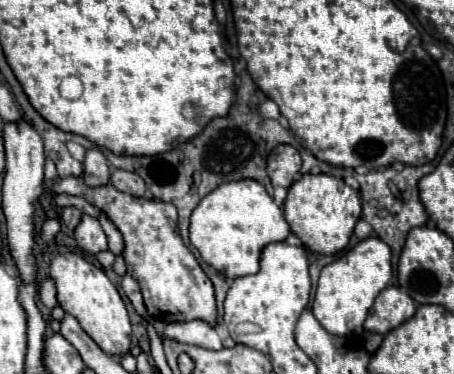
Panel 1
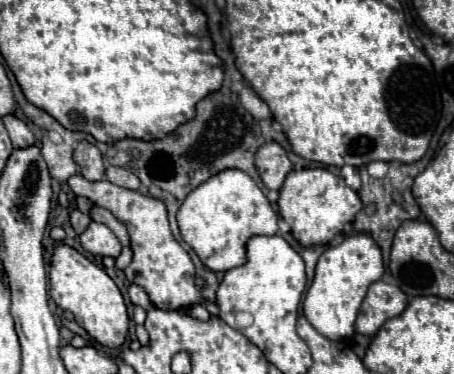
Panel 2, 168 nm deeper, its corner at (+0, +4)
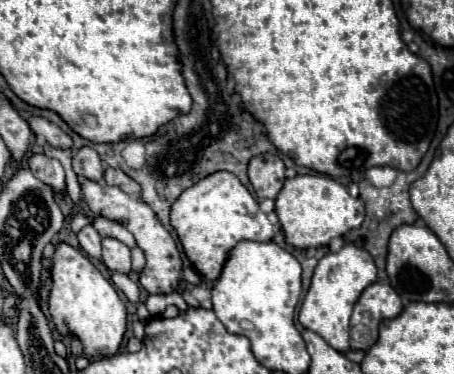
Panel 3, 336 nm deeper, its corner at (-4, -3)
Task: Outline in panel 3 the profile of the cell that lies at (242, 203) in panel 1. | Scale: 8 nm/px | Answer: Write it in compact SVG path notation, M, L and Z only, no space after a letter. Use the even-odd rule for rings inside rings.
M215 172L193 184L193 188L187 188L171 208L171 226L177 230L187 258L209 282L221 276L229 252L241 240L269 242L275 236L267 214L261 212L257 200L231 172Z

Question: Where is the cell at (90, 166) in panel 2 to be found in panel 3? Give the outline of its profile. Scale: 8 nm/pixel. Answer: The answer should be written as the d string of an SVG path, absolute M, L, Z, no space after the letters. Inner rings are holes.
M83 146L75 156L73 156L73 170L77 176L89 178L89 180L103 180L105 168L99 158L99 154L91 146Z

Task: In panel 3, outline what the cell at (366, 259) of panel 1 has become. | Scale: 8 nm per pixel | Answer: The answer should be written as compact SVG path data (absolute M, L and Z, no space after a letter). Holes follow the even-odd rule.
M345 244L339 252L325 254L313 274L311 288L303 300L303 306L299 310L299 322L317 332L331 348L337 348L339 352L347 352L349 346L349 318L353 312L353 304L359 300L361 292L377 282L377 266L373 262L373 256L355 244Z

